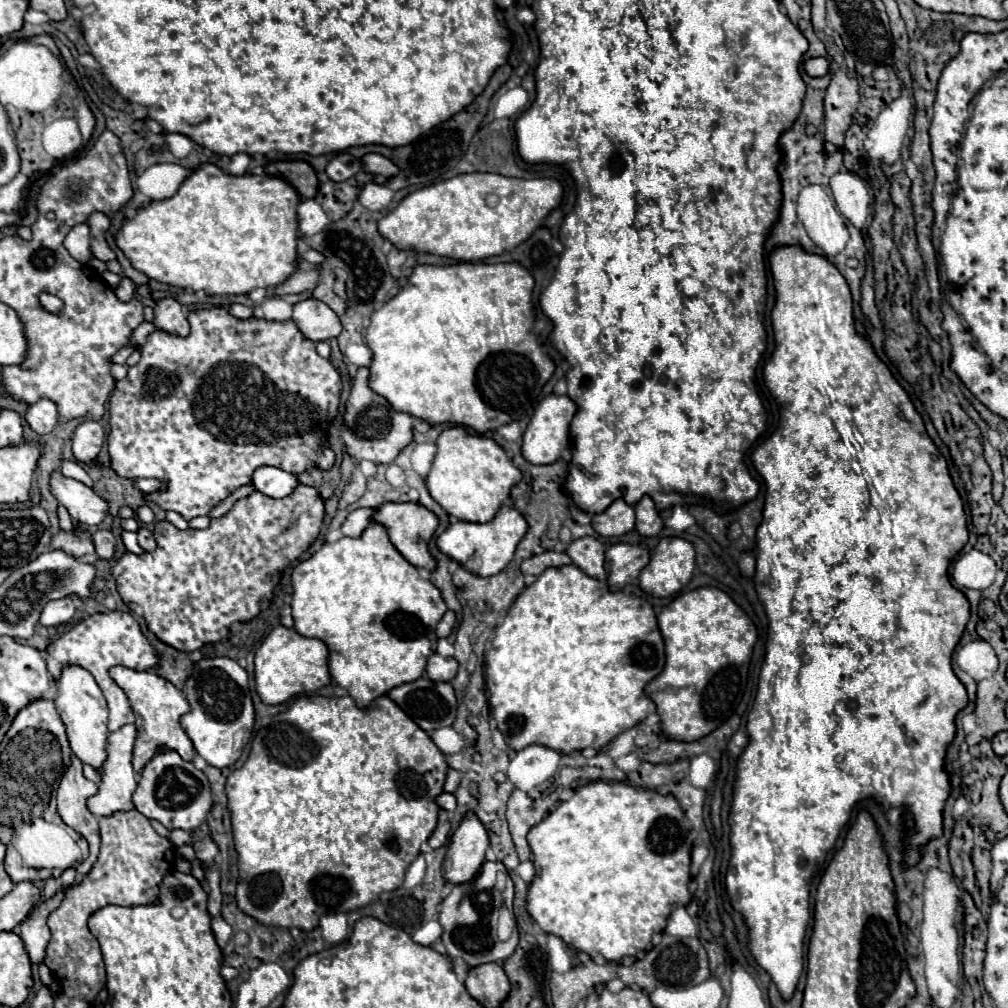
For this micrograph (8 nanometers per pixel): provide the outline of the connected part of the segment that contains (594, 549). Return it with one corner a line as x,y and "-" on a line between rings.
591,536
573,540
569,548
565,550
567,556
573,560
575,566
579,566
587,576
605,580
605,546

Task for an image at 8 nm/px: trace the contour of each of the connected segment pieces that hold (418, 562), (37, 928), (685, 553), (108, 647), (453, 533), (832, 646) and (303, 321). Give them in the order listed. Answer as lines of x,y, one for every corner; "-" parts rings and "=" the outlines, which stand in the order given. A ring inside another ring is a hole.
389,502
389,504
381,504
377,508
373,508
373,522
377,524
383,524
387,534
389,534
389,540
393,542
393,546
413,564
413,566
423,566
427,570
433,570
435,568
435,558
429,554
427,550
427,542
431,540
435,528
437,528
437,516
419,506
419,504
411,504
411,502
403,502
403,504
395,504
395,502
=
65,892
55,894
51,900
43,900
39,902
33,912
29,914
29,918
21,924
21,938
25,944
25,950
29,954
31,964
41,964
45,960
45,948
49,944
49,928
47,928
47,916
61,904
=
663,538
651,554
651,562
639,576
639,588
651,596
669,598
687,586
693,570
693,546
683,538
=
101,612
101,614
93,614
85,620
81,620
77,626
73,626
71,630
67,630
65,634
57,636
49,648
49,658
47,658
47,668
53,674
53,678
59,678
61,670
65,664
77,664
85,670
89,670
95,678
95,682
99,684
99,688
103,690
105,698
107,698
107,706
109,706
109,732
115,732
117,728
125,726
125,724
133,724
135,722
135,714
129,706
129,700
125,696
125,692
111,680
109,676
109,668
111,666
127,666
133,670
149,670
157,664
157,652
151,648
151,644
147,642
147,638
141,634
139,622
127,614
127,612
=
505,500
503,506
499,508
497,516
491,522
485,524
473,524
473,522
455,522
451,524
439,538
437,538
437,548
447,554
449,558
457,560
461,568
465,568
471,574
477,576
493,576
499,574
513,558
515,548
519,540
527,532
527,522
525,518
517,512
511,500
=
799,246
777,248
771,254
769,262
777,290
777,302
771,312
777,346
771,360
763,368
763,380
779,404
779,430
775,430
763,444
759,444
751,456
755,470
761,474
767,486
763,522
757,530
755,590
769,618
769,634
757,696
753,710
747,716
749,744
739,756
735,770
733,804
729,812
731,860
725,876
725,888
731,906
743,916
749,928
751,956
777,984
781,998
791,1000
803,970
803,940
809,922
809,884
819,866
825,864
825,858
833,848
839,832
849,822
853,806
859,800
873,798
875,802
881,802
883,810
901,808
907,812
907,816
915,820
915,836
911,836
911,848
919,848
919,844
927,844
927,840
933,840
939,836
939,832
943,832
943,806
951,794
951,776
947,770
943,770
943,764
947,748
955,738
955,716
969,702
967,690
951,666
953,650
961,640
965,624
969,622
969,600
951,584
949,564
967,544
969,532
963,502
951,482
945,458
927,436
923,420
915,412
905,390
891,376
889,368
875,356
873,346
867,342
867,338
855,332
851,290
841,272
825,256
807,254
=
315,298
297,302
293,306
291,320
299,328
299,332
313,342
329,340
329,338
335,338
341,334
339,316
327,304
323,304
321,300
315,300

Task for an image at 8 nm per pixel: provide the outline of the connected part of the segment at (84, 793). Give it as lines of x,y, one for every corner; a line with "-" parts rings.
73,754
71,766
57,788
57,812
67,826
77,830
89,842
89,858
77,866
77,872
81,874
87,874
99,856
99,818
85,806
85,800
95,792
97,784
83,776
83,762

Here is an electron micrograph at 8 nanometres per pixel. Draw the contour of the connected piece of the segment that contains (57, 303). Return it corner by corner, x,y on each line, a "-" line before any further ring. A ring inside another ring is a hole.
41,294
41,306
45,308
45,310
49,310
49,312
53,312
53,314
57,314
57,312
61,312
61,308
63,308
63,302
57,298
57,296
53,296
53,294

